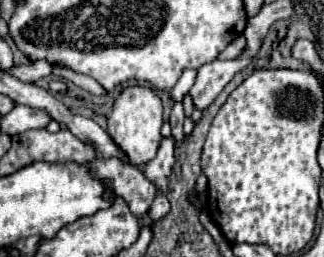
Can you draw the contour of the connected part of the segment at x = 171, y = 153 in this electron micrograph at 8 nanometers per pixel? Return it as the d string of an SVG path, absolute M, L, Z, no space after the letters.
M167 136L161 140L157 156L145 164L143 172L153 184L157 184L159 190L167 190L167 176L171 172L173 162L175 162L175 140L173 136Z

